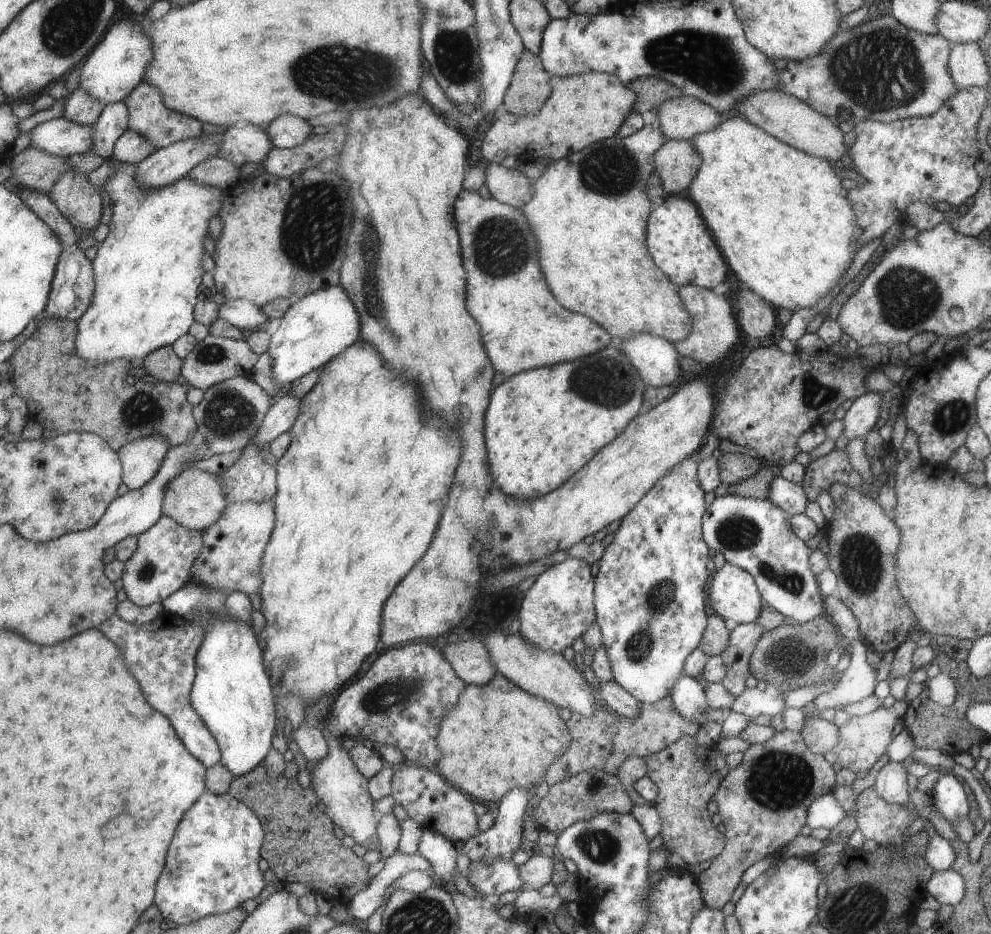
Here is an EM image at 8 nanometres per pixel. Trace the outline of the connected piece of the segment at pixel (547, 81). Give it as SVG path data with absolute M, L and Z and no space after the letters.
M524 50L505 92L502 111L522 117L536 114L553 92L551 76L538 54Z

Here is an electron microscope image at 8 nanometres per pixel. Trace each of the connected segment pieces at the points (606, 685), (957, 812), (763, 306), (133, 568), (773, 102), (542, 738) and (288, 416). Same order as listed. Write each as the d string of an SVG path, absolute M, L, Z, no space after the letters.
M615 680L600 681L598 692L601 694L602 704L610 710L626 718L636 719L639 716L641 711L640 702Z
M949 770L943 771L935 784L933 794L934 808L943 815L946 820L954 820L954 823L968 814L968 796L962 788L962 784L954 778Z
M746 287L742 289L734 301L738 309L738 324L741 324L742 330L752 338L770 338L776 330L776 314L772 306L754 291Z
M162 515L156 524L137 535L136 550L126 562L123 588L127 598L138 606L150 606L154 602L164 602L176 590L186 584L191 576L204 544L203 533L178 524L172 517Z
M780 90L757 91L743 99L736 109L752 124L758 125L767 133L777 137L779 141L810 156L828 159L831 163L835 163L848 152L844 143L844 133L830 118L795 96L790 96Z
M500 673L485 685L467 684L466 692L462 694L457 706L442 720L436 741L443 755L435 769L473 801L480 801L493 808L513 789L528 791L544 782L544 774L547 774L555 759L568 750L573 740L571 732L566 730L566 724L560 718L558 707L531 695Z
M284 395L276 401L266 413L263 423L248 445L262 446L265 442L272 442L279 434L290 431L303 405L304 397Z

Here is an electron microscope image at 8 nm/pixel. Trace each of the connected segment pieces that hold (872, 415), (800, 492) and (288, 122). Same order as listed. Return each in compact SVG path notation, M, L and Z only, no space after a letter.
M868 391L859 396L850 406L842 420L845 426L842 434L846 435L850 441L866 436L874 428L884 402L882 395L879 392Z
M778 476L769 486L768 499L783 508L792 517L801 515L806 510L806 504L808 504L806 493L804 486Z
M280 115L265 129L274 147L290 150L305 142L312 133L313 126L296 115Z

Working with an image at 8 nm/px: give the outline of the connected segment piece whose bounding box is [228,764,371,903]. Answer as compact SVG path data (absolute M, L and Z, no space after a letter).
M257 764L249 773L234 776L228 793L253 809L261 819L266 836L262 843L262 858L269 862L269 868L275 874L276 880L286 883L305 882L311 886L315 894L327 894L334 900L344 903L349 902L371 881L371 879L366 881L369 865L364 863L362 857L356 856L350 847L344 846L342 840L336 838L333 832L335 824L320 806L317 793L311 786L303 788L296 778L289 779L285 775L272 779L266 767L263 764Z

